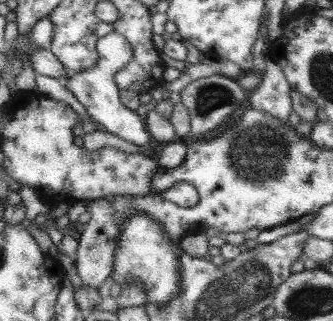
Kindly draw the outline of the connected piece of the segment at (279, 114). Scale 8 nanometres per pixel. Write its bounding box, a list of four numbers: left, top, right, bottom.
[248,56,293,123]

